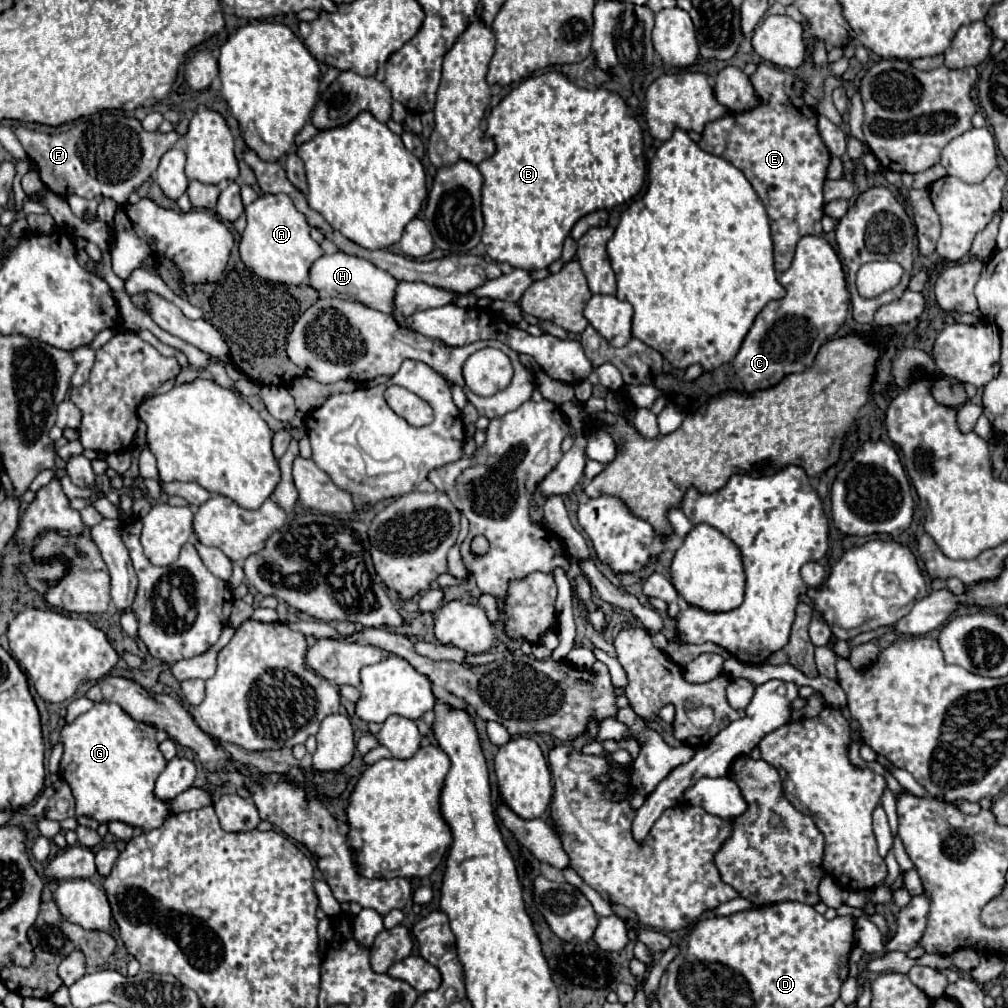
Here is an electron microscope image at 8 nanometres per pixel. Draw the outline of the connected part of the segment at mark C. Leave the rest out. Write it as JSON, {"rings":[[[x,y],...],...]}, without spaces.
{"rings":[[[807,235],[797,243],[795,259],[779,277],[779,283],[787,291],[785,297],[763,307],[733,359],[733,369],[747,393],[773,387],[785,375],[811,367],[819,347],[827,343],[847,319],[849,293],[845,275],[837,253],[823,237]]]}

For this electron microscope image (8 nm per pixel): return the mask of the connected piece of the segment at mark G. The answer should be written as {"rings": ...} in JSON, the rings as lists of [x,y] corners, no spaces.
{"rings":[[[99,703],[61,729],[65,753],[59,773],[73,791],[77,817],[89,817],[97,823],[121,821],[143,833],[165,823],[171,813],[169,801],[153,793],[155,779],[165,769],[155,735],[157,727],[131,719],[117,703]]]}

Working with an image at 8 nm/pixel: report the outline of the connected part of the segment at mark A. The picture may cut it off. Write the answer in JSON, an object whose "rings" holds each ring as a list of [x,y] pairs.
{"rings":[[[261,195],[251,205],[245,207],[247,227],[241,235],[239,253],[241,261],[251,267],[263,279],[271,279],[275,283],[291,283],[301,285],[311,265],[323,255],[323,249],[317,241],[311,239],[309,223],[303,213],[299,213],[289,195]]]}

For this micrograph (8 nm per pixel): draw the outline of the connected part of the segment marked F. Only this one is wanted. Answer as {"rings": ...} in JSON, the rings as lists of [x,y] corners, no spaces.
{"rings":[[[115,111],[95,113],[87,119],[77,121],[77,125],[67,133],[57,135],[41,133],[23,125],[11,129],[19,137],[31,163],[37,167],[41,181],[53,193],[69,197],[73,189],[73,193],[79,197],[93,199],[97,195],[105,195],[119,205],[125,203],[129,195],[155,173],[163,153],[169,151],[179,139],[179,135],[175,133],[149,133],[135,117],[127,117]]]}

